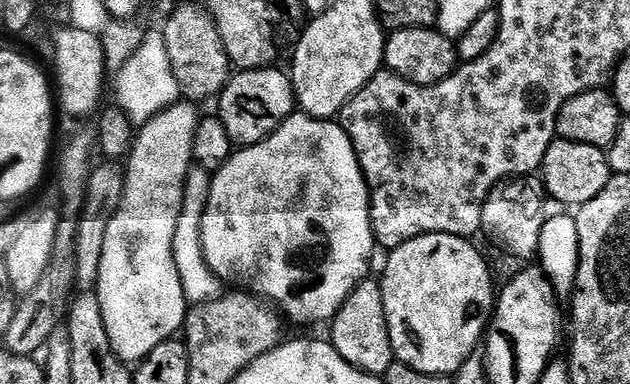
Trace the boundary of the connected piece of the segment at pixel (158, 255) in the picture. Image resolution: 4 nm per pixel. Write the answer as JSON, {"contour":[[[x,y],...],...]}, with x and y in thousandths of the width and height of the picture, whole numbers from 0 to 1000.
{"contour":[[[297,260],[281,263],[276,276],[265,276],[256,297],[248,297],[237,318],[227,320],[214,352],[206,383],[206,398],[200,411],[200,451],[197,456],[197,518],[190,523],[187,552],[181,573],[175,573],[175,594],[168,594],[168,635],[162,635],[162,688],[156,708],[156,729],[151,740],[152,768],[159,773],[162,802],[162,833],[168,844],[171,883],[178,891],[178,914],[184,930],[198,948],[221,948],[251,896],[278,883],[283,865],[290,862],[292,841],[298,826],[302,789],[292,773],[292,742],[283,719],[283,698],[276,677],[276,604],[283,594],[283,570],[292,539],[292,479],[298,464],[300,443],[306,440],[308,414],[305,409],[305,378],[308,375],[308,344],[313,323],[317,320],[319,299],[311,297],[313,279]]]}

